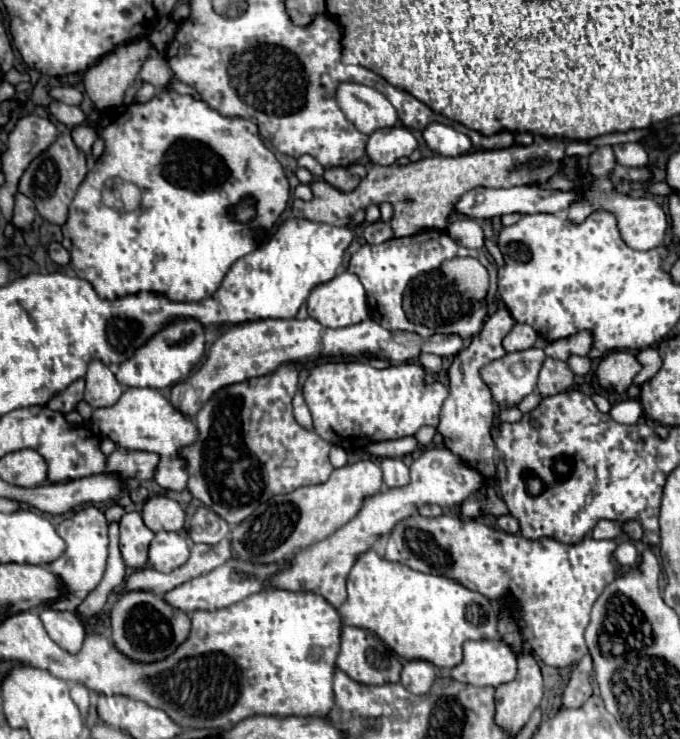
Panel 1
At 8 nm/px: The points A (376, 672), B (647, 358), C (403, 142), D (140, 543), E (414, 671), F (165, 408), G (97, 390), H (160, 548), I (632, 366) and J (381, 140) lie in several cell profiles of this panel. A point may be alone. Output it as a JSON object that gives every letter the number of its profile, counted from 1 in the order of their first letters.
{"A":1,"B":2,"C":3,"D":4,"E":5,"F":6,"G":7,"H":8,"I":9,"J":3}

